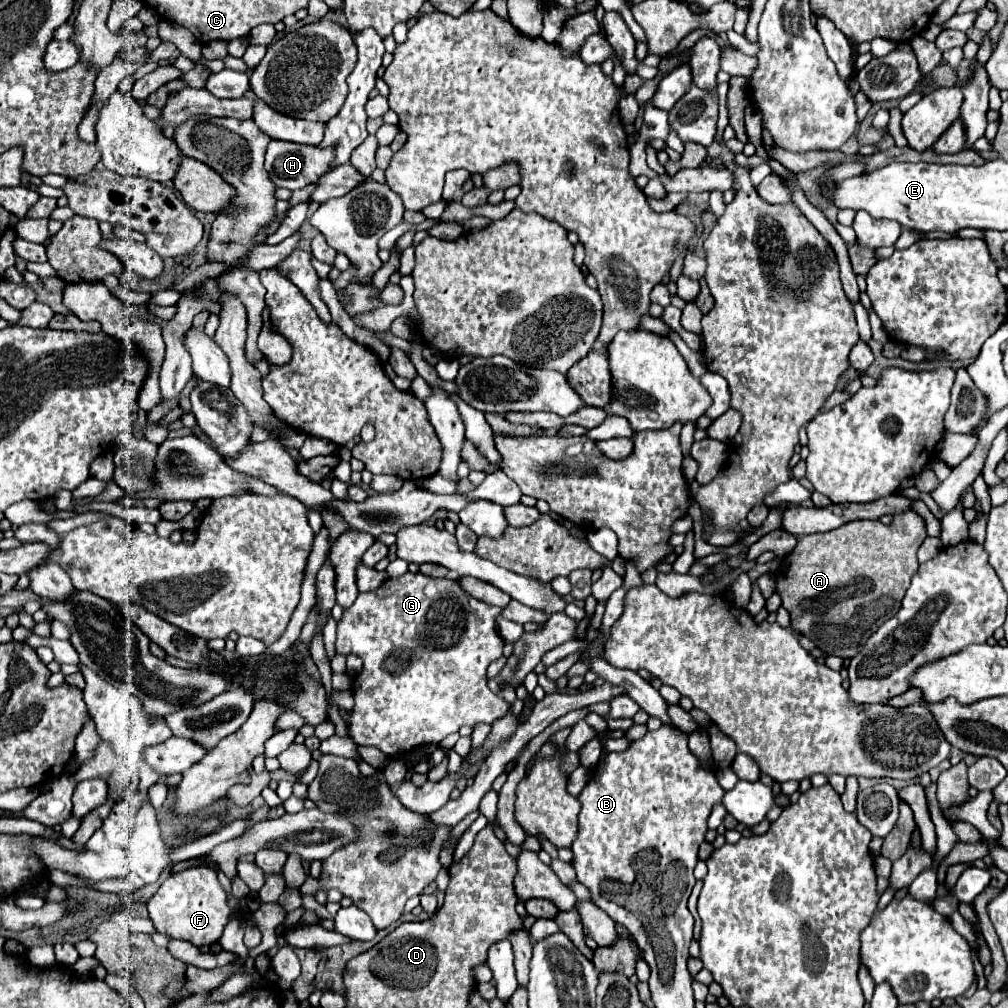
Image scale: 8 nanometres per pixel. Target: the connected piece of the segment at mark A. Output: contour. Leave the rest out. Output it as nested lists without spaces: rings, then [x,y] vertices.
[[[915,511],[895,515],[891,525],[883,525],[881,521],[851,521],[827,533],[799,537],[797,547],[781,559],[781,565],[775,571],[775,591],[791,615],[791,627],[809,637],[819,649],[821,641],[847,641],[841,647],[841,655],[857,655],[879,625],[899,611],[899,603],[911,583],[911,577],[919,569],[917,549],[925,537],[925,521]]]

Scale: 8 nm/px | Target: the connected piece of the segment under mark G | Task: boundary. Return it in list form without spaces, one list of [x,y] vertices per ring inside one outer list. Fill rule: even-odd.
[[[405,573],[401,577],[395,579],[385,579],[381,583],[381,587],[377,587],[375,591],[367,591],[367,593],[359,593],[359,597],[355,599],[355,603],[343,613],[341,621],[337,623],[337,653],[341,655],[357,655],[363,659],[363,669],[361,673],[355,677],[353,683],[353,713],[349,719],[349,735],[357,745],[371,745],[381,749],[387,757],[397,757],[397,755],[405,755],[411,749],[423,747],[423,745],[439,745],[447,735],[457,733],[463,725],[471,725],[475,727],[477,723],[493,723],[493,719],[499,719],[499,715],[503,715],[503,711],[507,711],[509,703],[503,697],[497,697],[489,687],[487,687],[487,667],[491,661],[495,661],[497,657],[503,655],[503,639],[495,629],[495,613],[497,609],[493,609],[487,603],[481,603],[477,599],[473,599],[471,595],[467,595],[459,583],[455,583],[453,579],[431,579],[425,577],[421,573]]]

